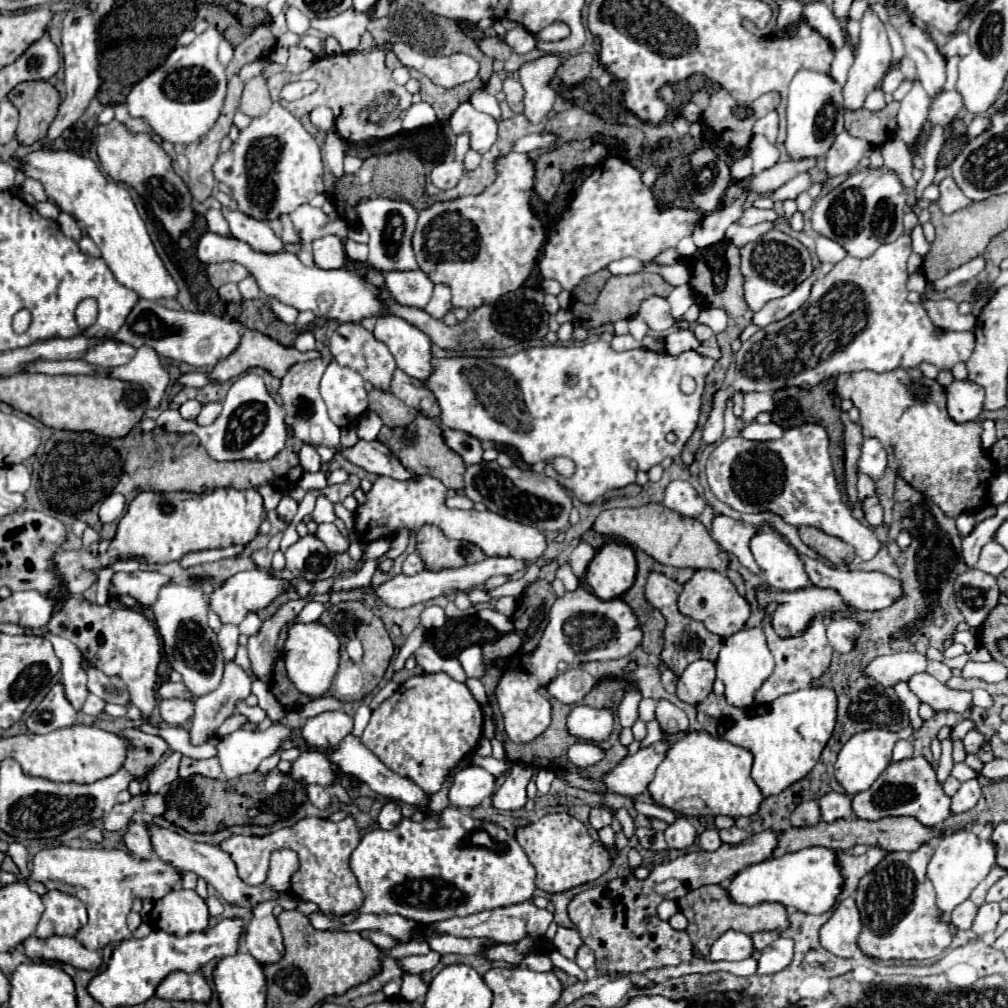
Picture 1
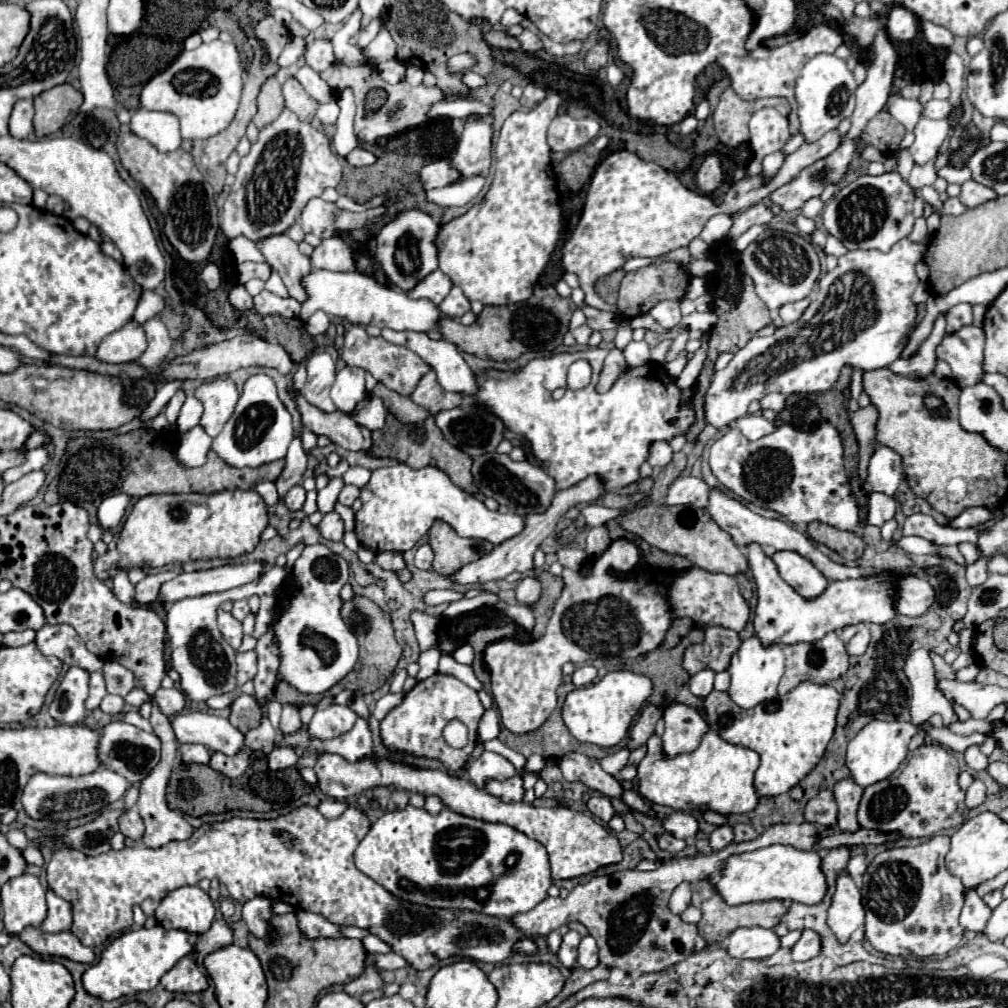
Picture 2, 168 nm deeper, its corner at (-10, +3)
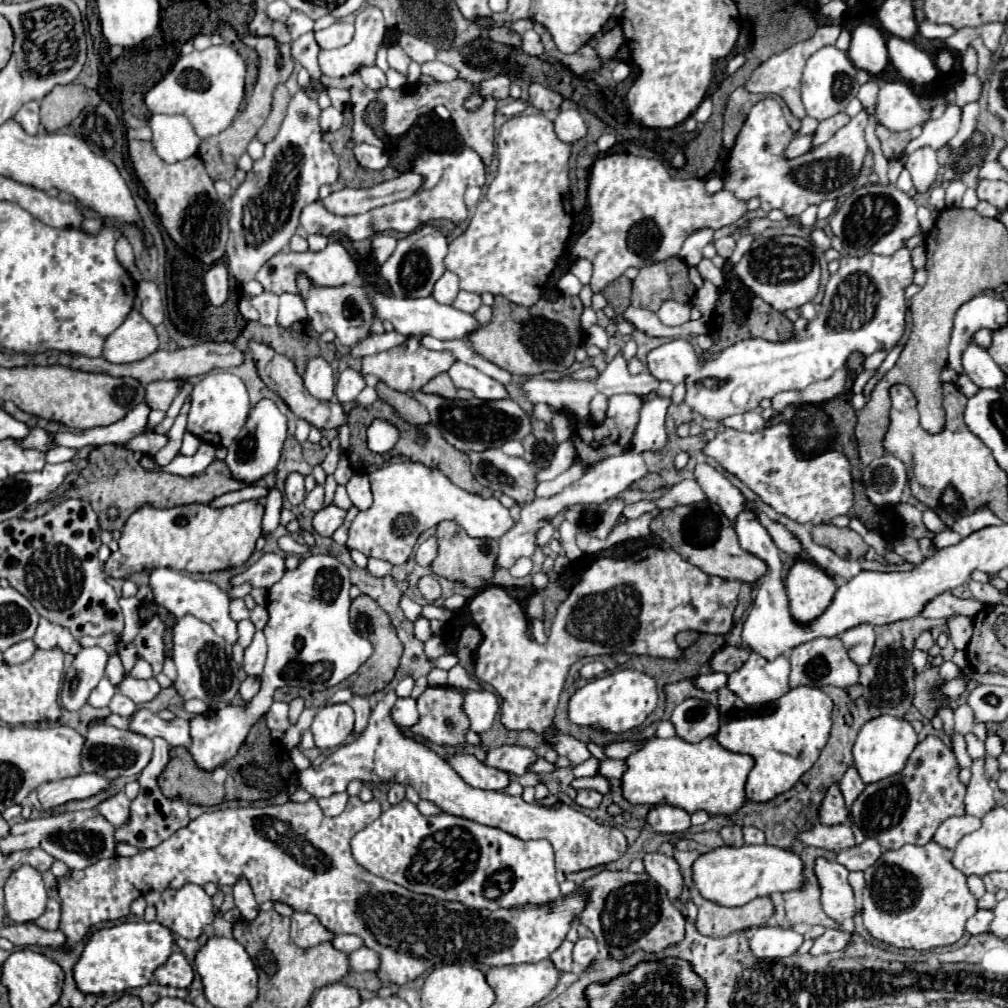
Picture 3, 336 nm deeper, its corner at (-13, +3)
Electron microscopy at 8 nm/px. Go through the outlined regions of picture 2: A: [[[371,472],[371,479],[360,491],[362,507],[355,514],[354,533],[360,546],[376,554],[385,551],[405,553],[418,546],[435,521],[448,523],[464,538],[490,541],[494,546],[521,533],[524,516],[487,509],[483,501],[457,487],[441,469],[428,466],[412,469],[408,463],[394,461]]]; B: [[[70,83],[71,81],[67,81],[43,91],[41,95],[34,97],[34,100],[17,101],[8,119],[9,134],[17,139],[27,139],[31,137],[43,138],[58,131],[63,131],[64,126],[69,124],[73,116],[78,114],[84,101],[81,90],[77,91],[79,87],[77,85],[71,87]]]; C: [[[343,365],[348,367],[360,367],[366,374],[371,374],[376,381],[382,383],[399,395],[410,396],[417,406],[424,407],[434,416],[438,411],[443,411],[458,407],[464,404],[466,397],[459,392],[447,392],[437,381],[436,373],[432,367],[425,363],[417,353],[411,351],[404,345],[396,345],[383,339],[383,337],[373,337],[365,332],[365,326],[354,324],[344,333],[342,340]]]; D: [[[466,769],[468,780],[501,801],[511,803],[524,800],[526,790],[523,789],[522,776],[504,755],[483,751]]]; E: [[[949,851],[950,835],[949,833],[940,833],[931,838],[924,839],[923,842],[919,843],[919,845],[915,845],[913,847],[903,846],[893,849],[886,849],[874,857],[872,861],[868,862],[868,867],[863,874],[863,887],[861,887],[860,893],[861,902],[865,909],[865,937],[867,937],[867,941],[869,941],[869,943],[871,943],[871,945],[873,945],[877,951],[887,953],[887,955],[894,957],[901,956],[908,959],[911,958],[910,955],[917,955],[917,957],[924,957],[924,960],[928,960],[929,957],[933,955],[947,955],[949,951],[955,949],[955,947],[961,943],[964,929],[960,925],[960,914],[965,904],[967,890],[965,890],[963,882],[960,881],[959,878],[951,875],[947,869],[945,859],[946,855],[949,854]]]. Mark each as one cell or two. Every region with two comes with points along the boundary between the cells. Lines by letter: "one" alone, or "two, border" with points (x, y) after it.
A: one
B: two, border (34, 100), (32, 118), (33, 136)
C: two, border (431, 370), (419, 380), (409, 395)
D: two, border (517, 775), (515, 774), (502, 780), (490, 778), (482, 787)
E: one

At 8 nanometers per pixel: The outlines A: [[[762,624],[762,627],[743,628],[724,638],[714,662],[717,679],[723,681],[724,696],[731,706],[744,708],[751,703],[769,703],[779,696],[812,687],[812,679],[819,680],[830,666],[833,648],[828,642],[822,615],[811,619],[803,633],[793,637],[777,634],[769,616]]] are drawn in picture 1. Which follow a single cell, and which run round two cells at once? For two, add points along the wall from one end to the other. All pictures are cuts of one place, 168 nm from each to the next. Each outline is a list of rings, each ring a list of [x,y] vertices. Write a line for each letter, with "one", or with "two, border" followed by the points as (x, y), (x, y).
A: two, border (762, 627), (767, 647), (773, 659), (773, 668), (754, 692), (754, 702)

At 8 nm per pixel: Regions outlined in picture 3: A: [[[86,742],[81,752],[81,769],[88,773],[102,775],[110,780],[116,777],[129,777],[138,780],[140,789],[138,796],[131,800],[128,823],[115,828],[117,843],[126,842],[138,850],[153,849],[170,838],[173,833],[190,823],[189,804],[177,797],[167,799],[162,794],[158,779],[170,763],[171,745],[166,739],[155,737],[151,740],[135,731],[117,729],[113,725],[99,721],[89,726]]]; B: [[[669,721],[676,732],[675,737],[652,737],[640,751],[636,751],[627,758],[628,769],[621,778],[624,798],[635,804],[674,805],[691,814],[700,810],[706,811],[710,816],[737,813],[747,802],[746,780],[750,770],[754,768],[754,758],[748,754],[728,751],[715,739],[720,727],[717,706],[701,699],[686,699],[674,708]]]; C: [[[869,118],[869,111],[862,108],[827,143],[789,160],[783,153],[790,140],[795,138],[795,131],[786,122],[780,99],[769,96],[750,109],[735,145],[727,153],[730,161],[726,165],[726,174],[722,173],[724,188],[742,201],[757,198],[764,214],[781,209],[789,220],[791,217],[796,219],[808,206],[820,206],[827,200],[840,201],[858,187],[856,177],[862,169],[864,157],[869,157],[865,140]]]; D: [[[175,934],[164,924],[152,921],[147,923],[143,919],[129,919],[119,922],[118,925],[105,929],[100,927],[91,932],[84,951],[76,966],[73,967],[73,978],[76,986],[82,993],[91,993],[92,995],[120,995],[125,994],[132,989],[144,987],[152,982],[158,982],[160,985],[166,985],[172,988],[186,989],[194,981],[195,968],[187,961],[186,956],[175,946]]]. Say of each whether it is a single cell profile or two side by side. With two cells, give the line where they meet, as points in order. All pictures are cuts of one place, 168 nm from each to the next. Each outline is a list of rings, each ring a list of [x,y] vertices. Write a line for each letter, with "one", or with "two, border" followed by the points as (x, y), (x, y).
A: two, border (153, 740), (151, 758), (136, 778)
B: two, border (676, 736), (690, 743), (698, 742), (708, 736), (714, 736)
C: one
D: two, border (176, 947), (153, 973), (155, 981)

